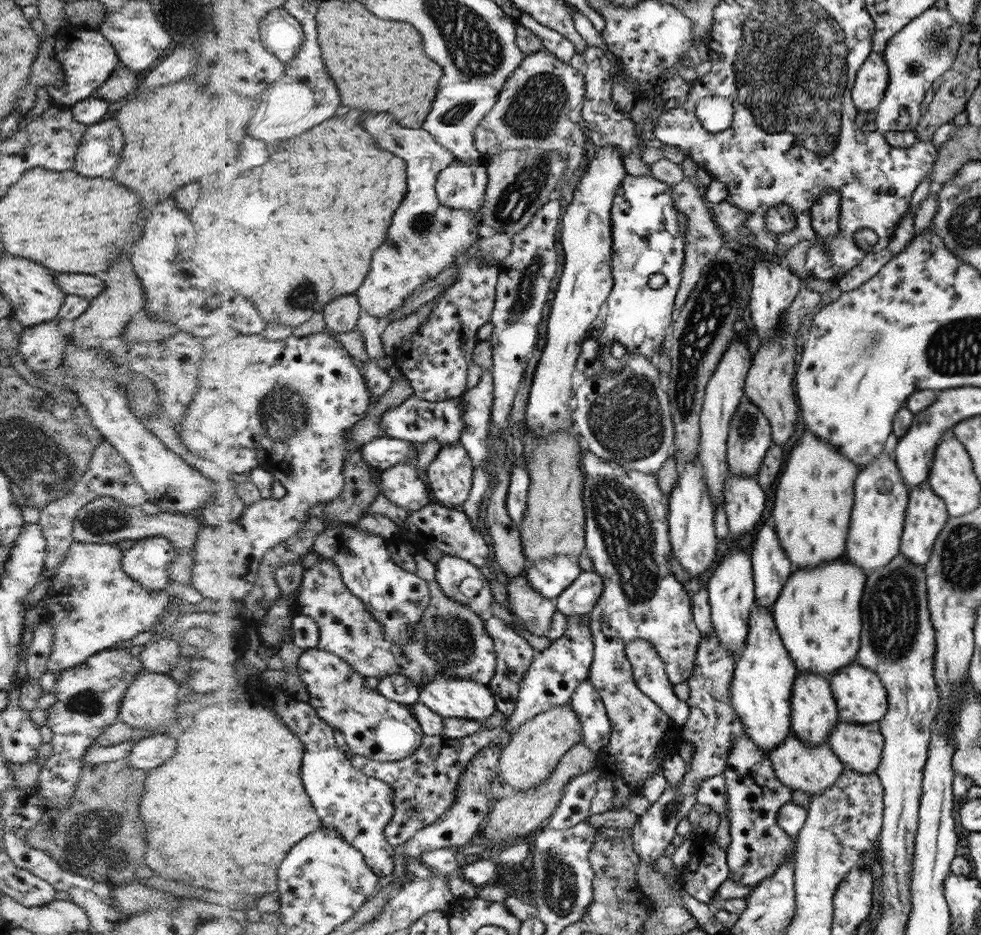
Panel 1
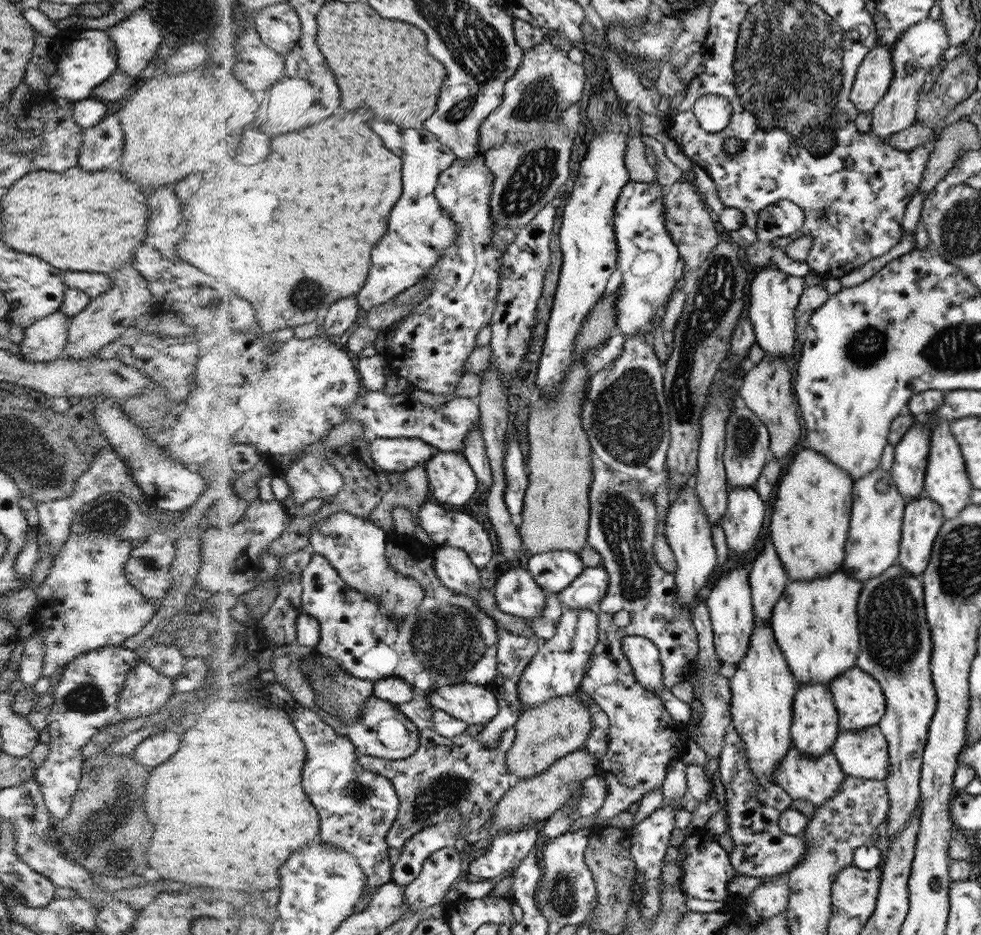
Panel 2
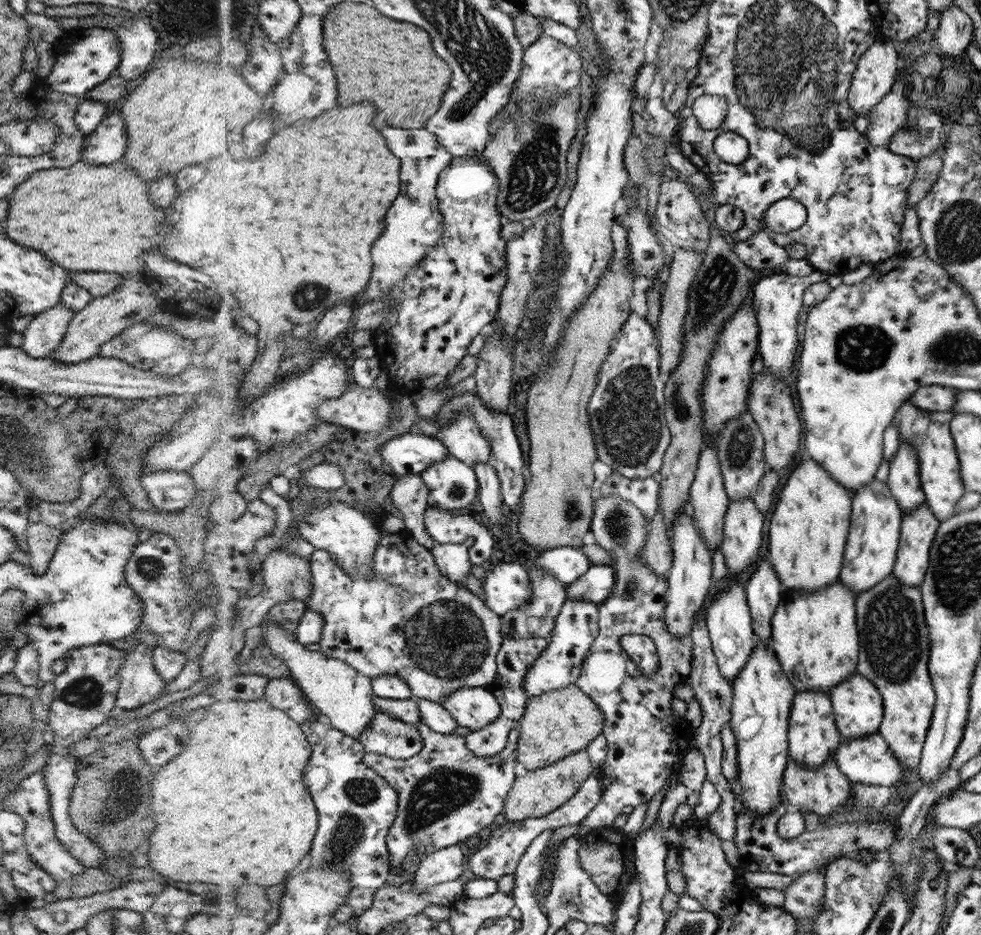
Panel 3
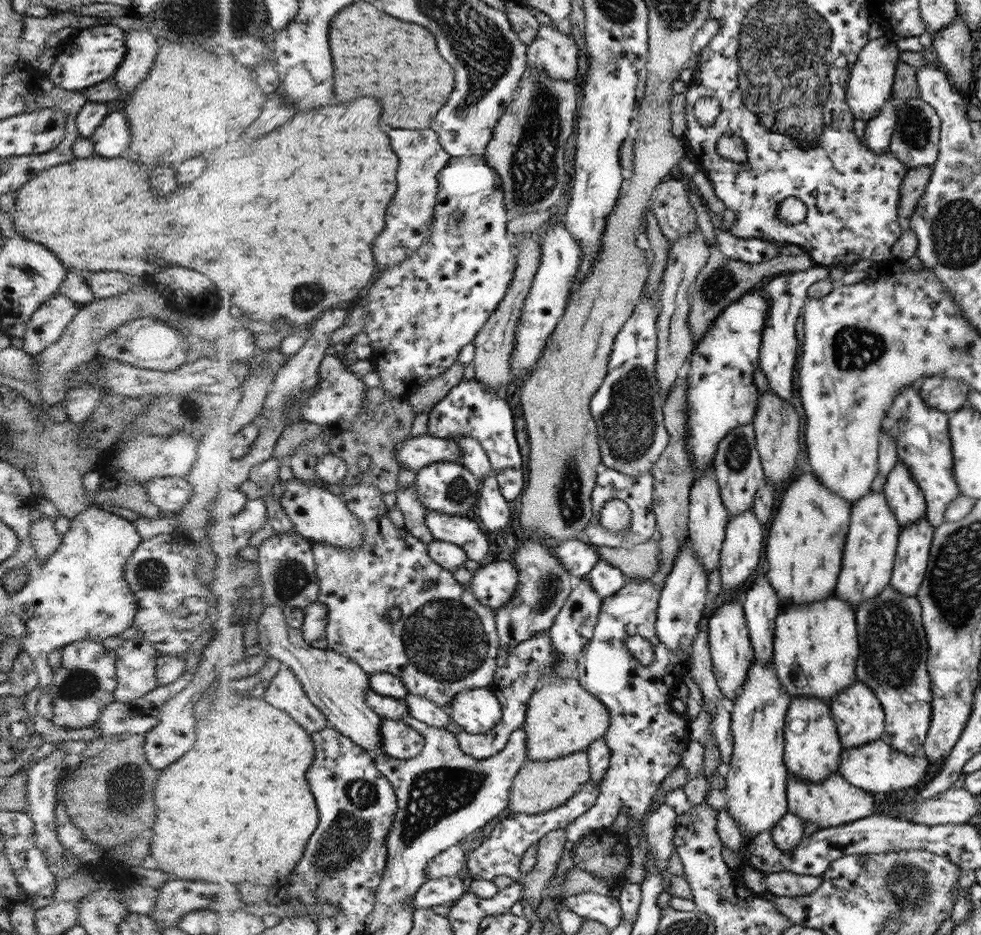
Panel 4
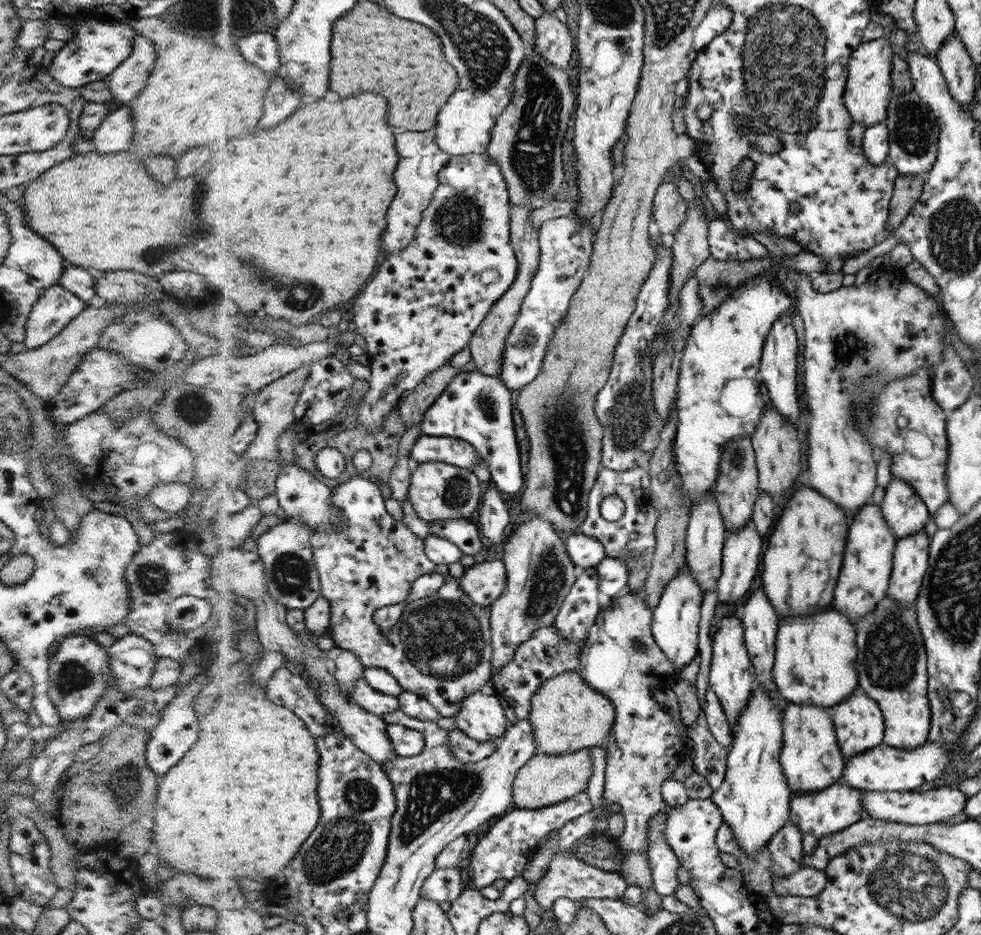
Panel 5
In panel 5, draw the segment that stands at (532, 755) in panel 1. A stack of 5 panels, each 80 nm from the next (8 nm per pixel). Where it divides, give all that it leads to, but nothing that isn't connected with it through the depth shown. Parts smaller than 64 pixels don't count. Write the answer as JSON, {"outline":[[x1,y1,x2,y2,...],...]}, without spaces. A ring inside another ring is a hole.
{"outline":[[569,671,543,682,532,695,529,720,535,728,536,745,544,754,567,754,582,748,604,747,615,725,615,705,610,697,592,688,578,671]]}

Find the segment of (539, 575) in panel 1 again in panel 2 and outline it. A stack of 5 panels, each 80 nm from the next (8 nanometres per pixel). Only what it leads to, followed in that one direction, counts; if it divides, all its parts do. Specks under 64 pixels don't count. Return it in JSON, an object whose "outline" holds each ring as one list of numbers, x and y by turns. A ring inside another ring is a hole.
{"outline":[[554,550,531,555,527,571,548,593,560,593,579,578,585,569,578,552]]}

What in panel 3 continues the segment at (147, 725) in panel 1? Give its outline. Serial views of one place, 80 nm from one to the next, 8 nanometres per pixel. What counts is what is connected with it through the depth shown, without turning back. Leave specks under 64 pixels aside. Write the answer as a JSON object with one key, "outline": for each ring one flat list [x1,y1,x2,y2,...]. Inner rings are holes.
{"outline":[[139,643,133,650,126,650,122,663,121,681,115,702,116,708,132,710,152,702,163,694,167,683,155,670,153,646]]}

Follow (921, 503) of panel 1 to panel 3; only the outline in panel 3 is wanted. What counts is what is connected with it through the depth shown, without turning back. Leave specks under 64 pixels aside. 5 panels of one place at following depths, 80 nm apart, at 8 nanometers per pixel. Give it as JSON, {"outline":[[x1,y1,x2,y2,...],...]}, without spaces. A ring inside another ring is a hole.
{"outline":[[926,502,915,511,903,515,902,538,899,540,898,558,893,573,908,588,919,588,922,578,927,574,927,568,930,566,931,546,935,535,938,534,940,523]]}

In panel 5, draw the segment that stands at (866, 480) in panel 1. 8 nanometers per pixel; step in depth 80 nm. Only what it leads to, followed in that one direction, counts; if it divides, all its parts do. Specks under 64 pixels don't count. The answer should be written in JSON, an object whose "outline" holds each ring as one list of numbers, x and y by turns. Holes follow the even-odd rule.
{"outline":[[872,500,853,516,843,560,843,575,840,576,840,584,836,584,834,604,834,608,838,608,840,612,850,614,853,623,859,623,860,616,864,620,864,616,871,615,879,606,880,600,887,597,897,545,898,538,888,526,881,506,874,504]]}

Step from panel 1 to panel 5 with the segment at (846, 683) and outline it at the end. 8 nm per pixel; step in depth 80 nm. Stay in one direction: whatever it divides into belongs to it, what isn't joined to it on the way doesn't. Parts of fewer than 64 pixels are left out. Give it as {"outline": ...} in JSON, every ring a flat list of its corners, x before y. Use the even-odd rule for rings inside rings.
{"outline":[[860,688,829,711,832,717,836,716,835,732,840,732,839,747,844,748,845,758,862,755,883,743,883,712,880,705]]}

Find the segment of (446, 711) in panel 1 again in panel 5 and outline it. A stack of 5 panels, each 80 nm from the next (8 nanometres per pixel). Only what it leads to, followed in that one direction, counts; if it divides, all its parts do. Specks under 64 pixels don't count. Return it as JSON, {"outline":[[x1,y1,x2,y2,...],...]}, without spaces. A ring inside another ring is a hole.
{"outline":[[482,691,473,692,464,699,463,710,456,716,456,722,469,738,480,744,496,743,511,724,507,721,506,706,499,697]]}

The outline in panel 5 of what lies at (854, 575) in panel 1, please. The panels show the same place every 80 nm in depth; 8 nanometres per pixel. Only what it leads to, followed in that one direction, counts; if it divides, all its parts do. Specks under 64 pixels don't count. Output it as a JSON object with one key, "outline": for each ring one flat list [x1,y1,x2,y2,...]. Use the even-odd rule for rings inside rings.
{"outline":[[834,606,818,616,781,619,775,647,774,681,788,702,830,710,858,688,856,658,854,626]]}

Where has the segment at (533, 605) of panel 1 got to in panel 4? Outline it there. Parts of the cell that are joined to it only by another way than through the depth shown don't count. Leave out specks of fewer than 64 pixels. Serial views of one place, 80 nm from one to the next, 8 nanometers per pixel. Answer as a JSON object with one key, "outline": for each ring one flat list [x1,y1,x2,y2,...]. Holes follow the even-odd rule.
{"outline":[[500,560,485,563,473,572,469,591,474,593,480,604,498,611,516,594,519,586,519,570,510,561]]}

